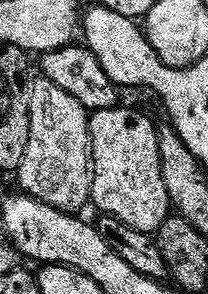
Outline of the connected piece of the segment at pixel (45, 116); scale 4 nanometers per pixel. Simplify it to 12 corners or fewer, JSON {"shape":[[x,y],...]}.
{"shape":[[32,84],[27,196],[78,214],[91,201],[91,119]]}

